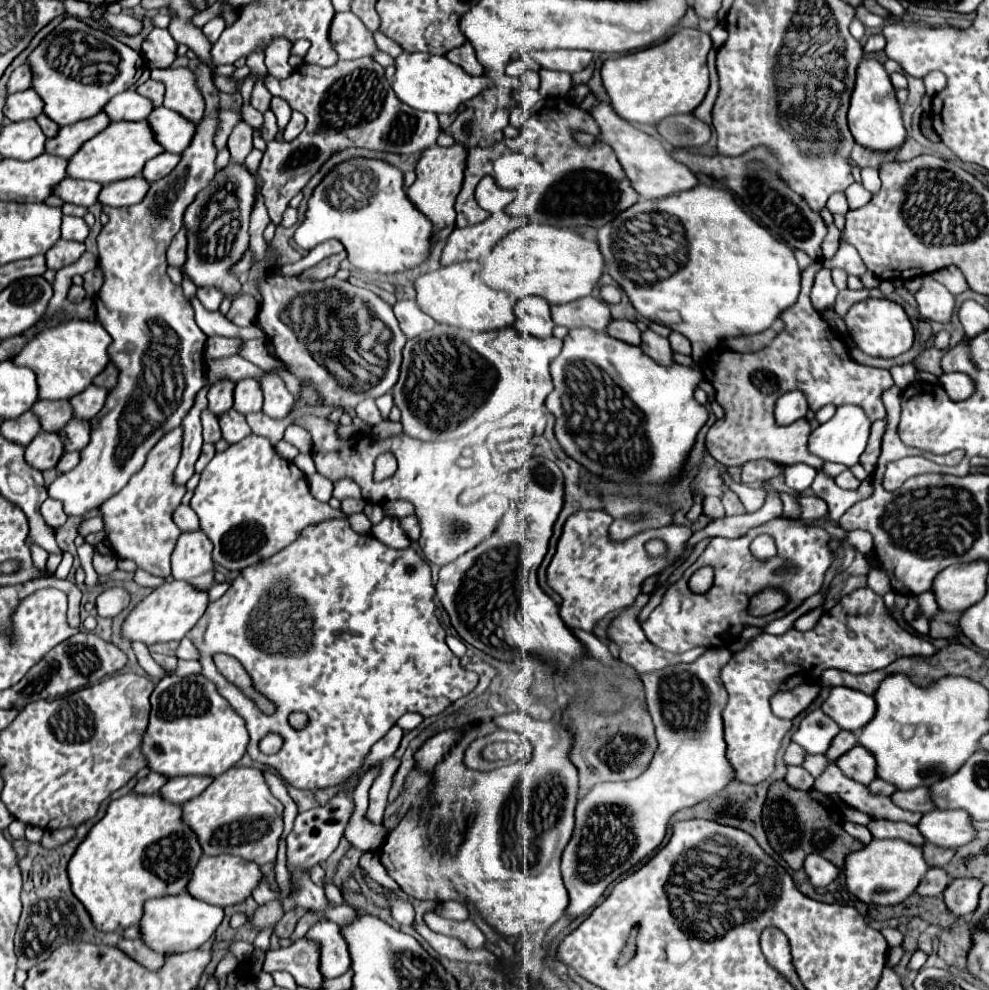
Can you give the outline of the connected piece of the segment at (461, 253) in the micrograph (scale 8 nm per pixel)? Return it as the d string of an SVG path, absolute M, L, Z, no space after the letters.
M505 212L491 214L485 222L467 226L467 228L455 228L451 236L447 238L447 246L443 248L441 264L449 266L463 260L477 260L491 252L491 248L507 236L507 232L513 232L515 228L527 224L529 220L525 216L511 218Z

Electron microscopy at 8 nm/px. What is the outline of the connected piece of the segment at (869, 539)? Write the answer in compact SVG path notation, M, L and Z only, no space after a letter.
M855 530L847 534L847 540L853 548L857 548L861 554L869 554L873 550L873 536L865 530Z

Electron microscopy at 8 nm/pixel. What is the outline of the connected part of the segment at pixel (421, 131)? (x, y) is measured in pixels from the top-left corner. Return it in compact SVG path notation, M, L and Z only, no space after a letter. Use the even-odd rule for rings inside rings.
M373 58L349 62L339 60L331 68L301 64L285 80L267 76L265 88L273 96L287 100L292 110L301 112L307 118L303 132L293 142L269 142L259 166L259 178L263 182L261 192L273 224L281 222L281 214L289 206L289 200L311 180L311 176L321 170L321 166L335 152L345 148L367 148L395 154L415 154L433 146L439 134L437 116L403 104L387 82L383 66L379 66ZM391 128L395 132L395 140L391 138Z

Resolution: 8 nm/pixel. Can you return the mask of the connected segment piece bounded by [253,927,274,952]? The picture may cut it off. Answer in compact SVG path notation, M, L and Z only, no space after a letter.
M274 927L268 928L267 930L264 930L263 932L259 933L254 940L254 948L261 949L264 952L267 952L270 949L270 938L273 934L273 931Z

